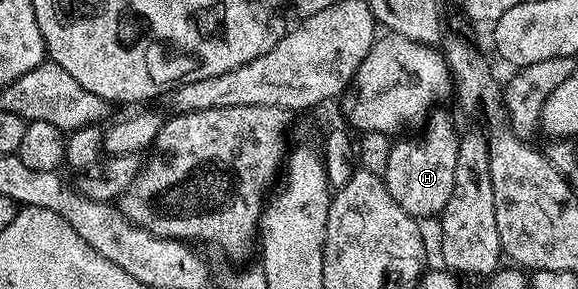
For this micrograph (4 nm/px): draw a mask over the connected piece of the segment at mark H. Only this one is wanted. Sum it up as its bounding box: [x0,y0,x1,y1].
[382,108,460,220]

